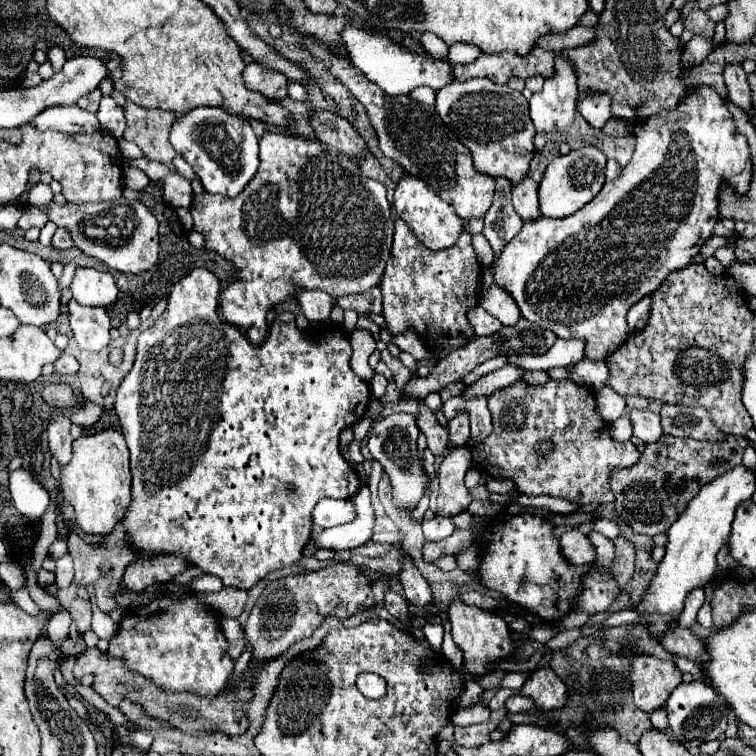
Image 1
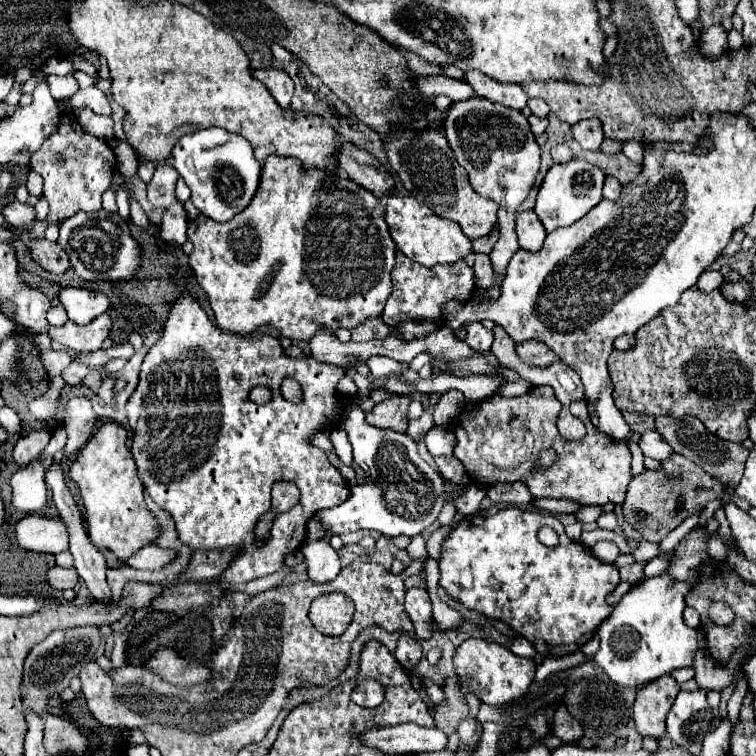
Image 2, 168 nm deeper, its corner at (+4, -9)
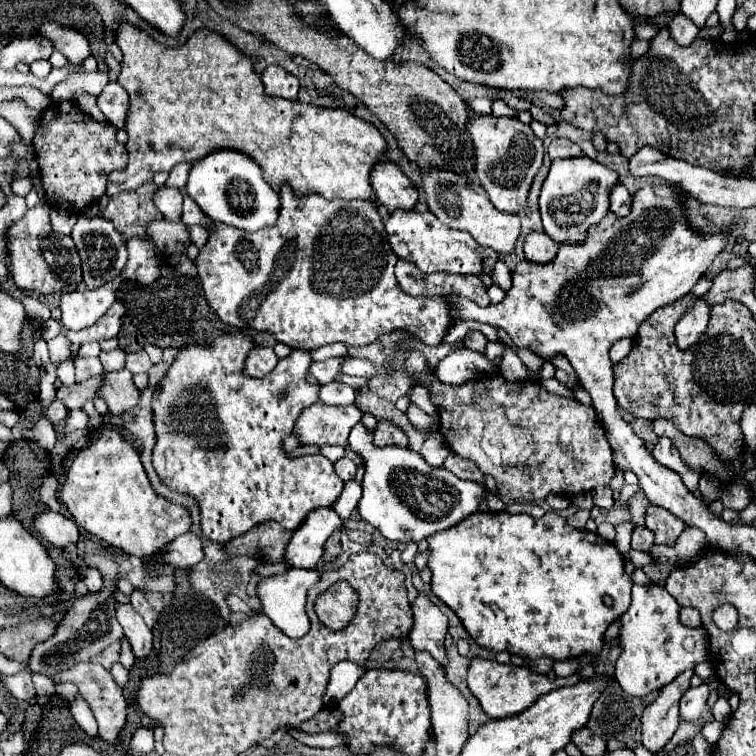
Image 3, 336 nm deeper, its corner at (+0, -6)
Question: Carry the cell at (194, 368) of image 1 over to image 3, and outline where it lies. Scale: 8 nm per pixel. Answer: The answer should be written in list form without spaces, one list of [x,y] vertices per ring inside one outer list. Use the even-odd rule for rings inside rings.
[[[222,334],[222,336],[214,338],[214,346],[212,346],[212,348],[208,348],[208,346],[186,346],[186,348],[182,348],[180,354],[176,356],[174,364],[168,368],[166,378],[164,378],[162,384],[156,388],[156,392],[154,392],[154,402],[152,402],[152,406],[154,406],[154,426],[156,426],[156,436],[158,436],[158,442],[156,442],[156,446],[154,446],[152,464],[154,464],[158,476],[164,480],[164,484],[166,484],[168,488],[174,488],[174,490],[178,490],[178,492],[186,492],[186,494],[190,494],[190,496],[194,496],[194,498],[198,500],[198,504],[200,504],[200,524],[202,524],[202,532],[204,532],[206,538],[216,540],[216,542],[228,542],[228,540],[232,540],[232,538],[236,538],[236,536],[248,532],[248,530],[254,528],[256,524],[262,524],[262,522],[268,522],[268,520],[278,522],[278,524],[284,526],[286,530],[296,530],[296,528],[304,522],[304,518],[308,516],[308,512],[312,512],[314,508],[332,506],[332,504],[338,500],[338,496],[340,496],[340,492],[342,492],[342,488],[344,488],[344,482],[338,478],[338,474],[334,472],[334,466],[332,466],[332,462],[330,462],[328,458],[324,458],[324,456],[304,456],[304,458],[292,460],[292,458],[288,458],[288,456],[284,454],[284,450],[280,448],[280,442],[282,442],[286,436],[290,436],[290,432],[292,432],[292,428],[294,428],[294,422],[296,422],[296,418],[300,416],[300,412],[302,412],[306,406],[310,406],[310,404],[314,404],[314,402],[318,400],[320,386],[314,386],[314,384],[308,384],[308,382],[306,382],[308,366],[310,366],[310,362],[312,362],[310,352],[292,350],[286,358],[282,358],[282,360],[278,362],[278,366],[276,366],[270,374],[266,374],[262,380],[258,380],[258,378],[250,378],[250,376],[244,376],[244,374],[242,374],[244,360],[246,360],[246,356],[248,356],[248,352],[250,352],[252,348],[254,348],[254,342],[252,342],[252,338],[246,336],[246,334]]]

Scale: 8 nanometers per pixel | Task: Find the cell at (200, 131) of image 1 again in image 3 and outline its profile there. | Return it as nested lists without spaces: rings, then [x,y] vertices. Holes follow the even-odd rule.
[[[218,150],[192,164],[186,192],[210,220],[248,232],[274,226],[280,210],[280,196],[266,184],[260,166],[236,150]]]

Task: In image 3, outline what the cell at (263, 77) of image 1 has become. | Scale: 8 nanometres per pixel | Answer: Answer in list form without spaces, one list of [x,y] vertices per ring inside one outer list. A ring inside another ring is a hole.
[[[268,66],[262,72],[262,82],[264,88],[270,96],[280,96],[286,100],[296,100],[298,94],[298,78],[288,74],[286,70],[282,70],[280,66]]]

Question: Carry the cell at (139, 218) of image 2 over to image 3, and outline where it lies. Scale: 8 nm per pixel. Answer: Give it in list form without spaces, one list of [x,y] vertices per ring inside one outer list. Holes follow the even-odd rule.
[[[154,220],[148,224],[146,234],[154,240],[154,244],[166,254],[182,254],[192,244],[190,230],[182,222]]]

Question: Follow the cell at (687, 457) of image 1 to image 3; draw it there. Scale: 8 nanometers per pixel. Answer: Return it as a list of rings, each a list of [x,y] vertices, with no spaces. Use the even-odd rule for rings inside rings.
[[[658,506],[648,508],[646,526],[654,532],[656,544],[664,544],[664,546],[674,546],[678,536],[686,528],[686,524],[680,518],[676,518],[674,514],[670,514],[668,510],[658,508]]]

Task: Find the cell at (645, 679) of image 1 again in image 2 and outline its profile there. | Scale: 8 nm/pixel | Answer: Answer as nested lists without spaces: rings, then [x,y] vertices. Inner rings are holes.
[[[658,677],[648,685],[642,685],[636,693],[634,721],[642,737],[660,739],[666,731],[666,715],[678,695],[678,683],[670,677]]]

